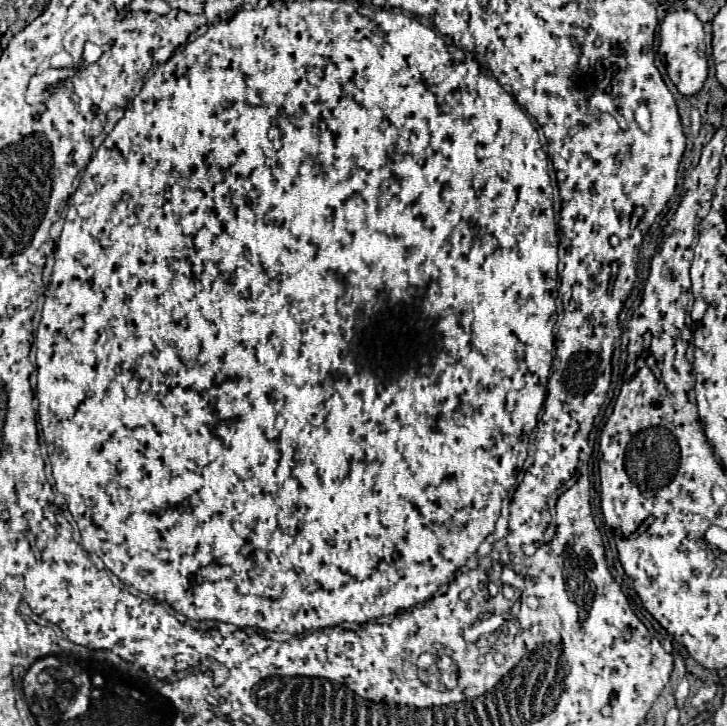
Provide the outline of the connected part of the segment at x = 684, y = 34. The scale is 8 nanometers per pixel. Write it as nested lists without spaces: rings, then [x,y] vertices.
[[[678,9],[678,11],[666,15],[666,19],[660,25],[660,47],[658,47],[658,51],[666,61],[668,77],[672,79],[676,89],[686,97],[696,95],[702,89],[702,85],[708,77],[708,59],[706,59],[704,49],[706,47],[704,47],[702,21],[694,13],[690,13],[686,9]]]

